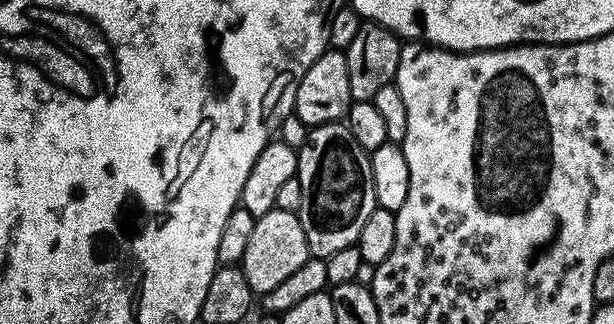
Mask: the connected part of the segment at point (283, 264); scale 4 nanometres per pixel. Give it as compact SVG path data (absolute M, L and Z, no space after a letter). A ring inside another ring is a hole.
M274 208L256 219L251 240L247 243L247 252L243 252L239 265L243 276L247 276L247 284L251 284L254 295L260 296L283 284L283 280L292 276L311 255L307 236L303 236L303 224L297 214Z

